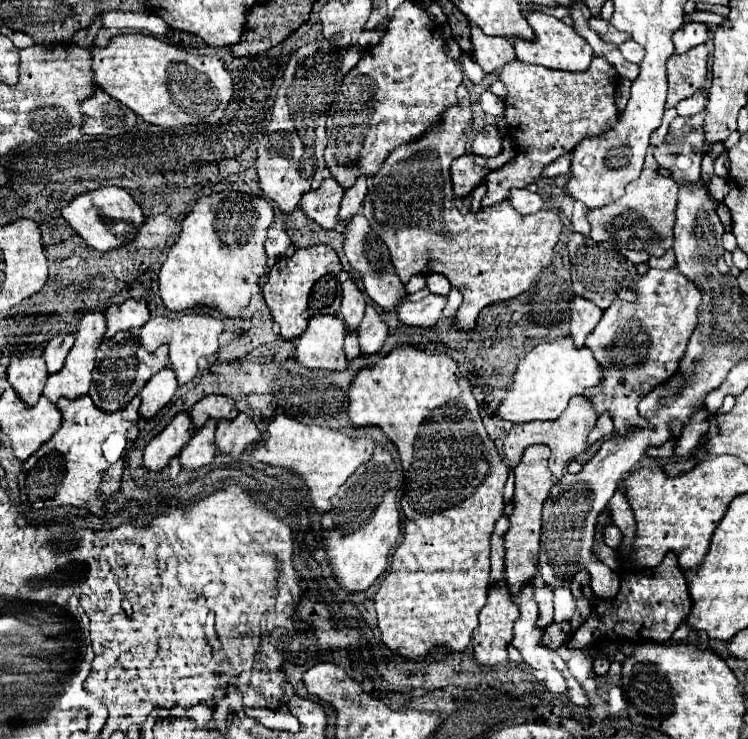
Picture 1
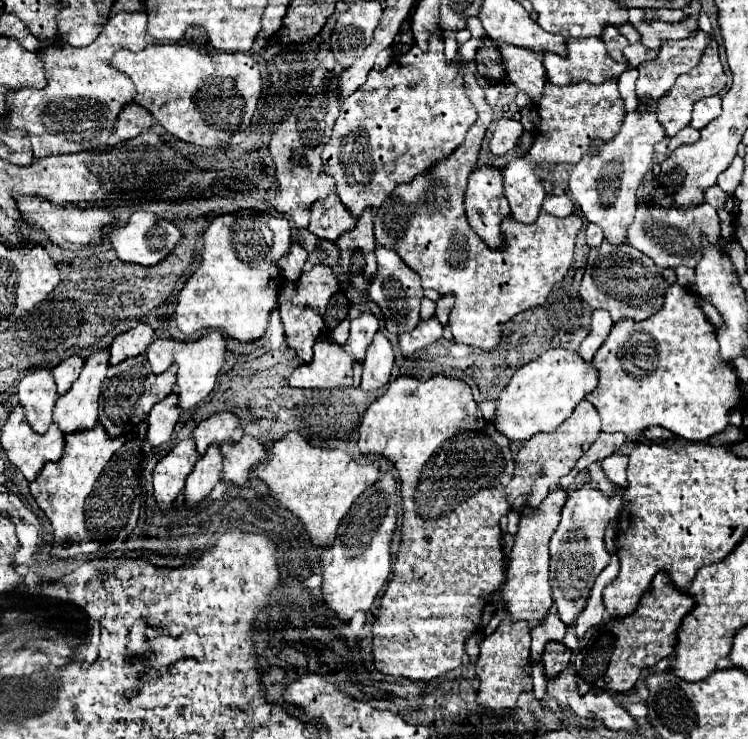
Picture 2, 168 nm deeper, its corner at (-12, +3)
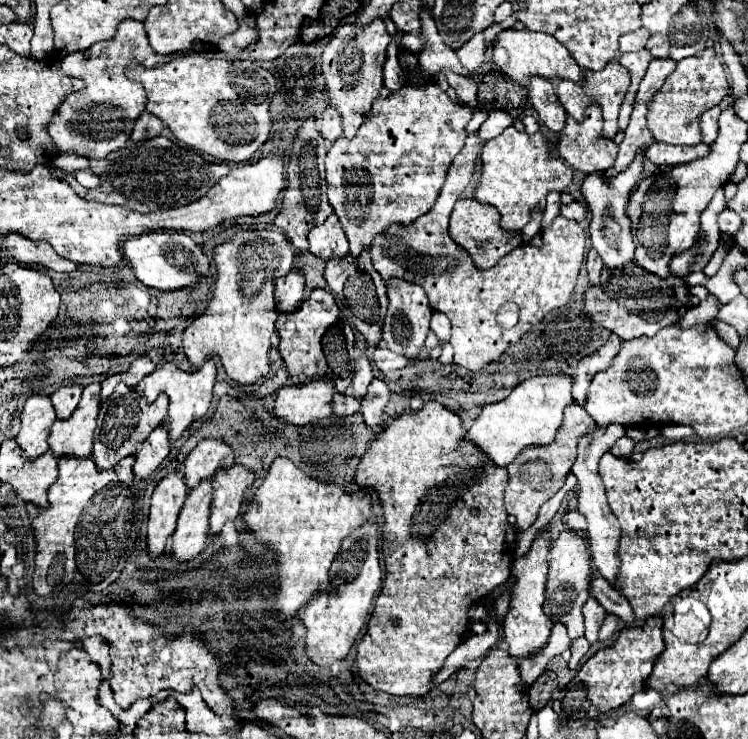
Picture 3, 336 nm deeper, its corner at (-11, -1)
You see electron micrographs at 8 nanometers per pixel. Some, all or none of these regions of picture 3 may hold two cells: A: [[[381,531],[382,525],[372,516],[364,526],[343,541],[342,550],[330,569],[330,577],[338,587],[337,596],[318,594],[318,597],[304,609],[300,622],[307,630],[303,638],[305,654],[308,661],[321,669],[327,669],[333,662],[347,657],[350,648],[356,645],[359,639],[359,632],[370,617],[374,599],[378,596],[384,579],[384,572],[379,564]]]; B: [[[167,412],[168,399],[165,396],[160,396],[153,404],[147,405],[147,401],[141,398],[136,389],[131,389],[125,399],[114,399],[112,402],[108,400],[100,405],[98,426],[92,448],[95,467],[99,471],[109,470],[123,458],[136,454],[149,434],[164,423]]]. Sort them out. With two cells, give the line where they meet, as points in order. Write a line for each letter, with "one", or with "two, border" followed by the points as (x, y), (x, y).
A: one
B: one

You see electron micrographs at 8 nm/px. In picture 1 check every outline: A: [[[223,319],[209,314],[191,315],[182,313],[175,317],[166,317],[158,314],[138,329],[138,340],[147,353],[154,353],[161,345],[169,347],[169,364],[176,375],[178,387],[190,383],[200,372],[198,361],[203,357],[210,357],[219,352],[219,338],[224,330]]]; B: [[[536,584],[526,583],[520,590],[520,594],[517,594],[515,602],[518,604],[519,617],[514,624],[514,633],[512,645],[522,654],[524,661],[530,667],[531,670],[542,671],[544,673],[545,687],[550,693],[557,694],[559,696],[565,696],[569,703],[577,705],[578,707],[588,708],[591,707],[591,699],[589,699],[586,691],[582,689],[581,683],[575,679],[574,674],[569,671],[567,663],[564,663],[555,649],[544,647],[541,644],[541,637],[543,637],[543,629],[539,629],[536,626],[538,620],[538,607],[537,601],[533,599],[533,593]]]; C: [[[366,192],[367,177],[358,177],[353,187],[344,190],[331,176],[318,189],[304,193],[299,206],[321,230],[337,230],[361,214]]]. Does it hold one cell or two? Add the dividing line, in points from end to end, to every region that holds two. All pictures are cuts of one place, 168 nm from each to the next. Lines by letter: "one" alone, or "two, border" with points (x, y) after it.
A: one
B: one
C: two, border (344, 190), (336, 217), (339, 226)

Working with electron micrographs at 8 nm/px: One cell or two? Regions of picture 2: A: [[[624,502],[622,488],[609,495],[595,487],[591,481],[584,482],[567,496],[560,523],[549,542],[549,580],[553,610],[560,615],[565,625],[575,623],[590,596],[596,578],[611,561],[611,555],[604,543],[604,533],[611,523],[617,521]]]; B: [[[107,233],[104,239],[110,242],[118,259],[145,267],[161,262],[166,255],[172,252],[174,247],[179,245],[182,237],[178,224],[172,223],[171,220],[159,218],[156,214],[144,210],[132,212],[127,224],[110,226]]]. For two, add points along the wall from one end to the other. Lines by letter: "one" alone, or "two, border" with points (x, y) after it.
A: one
B: one

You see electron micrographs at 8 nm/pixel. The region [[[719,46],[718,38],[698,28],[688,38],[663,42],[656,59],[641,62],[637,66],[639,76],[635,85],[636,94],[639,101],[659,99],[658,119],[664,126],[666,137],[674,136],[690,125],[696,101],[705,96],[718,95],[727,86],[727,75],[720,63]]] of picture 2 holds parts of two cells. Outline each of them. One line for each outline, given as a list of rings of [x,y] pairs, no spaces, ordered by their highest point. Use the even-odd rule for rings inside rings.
[[[698,28],[692,32],[692,35],[688,35],[688,38],[663,42],[660,50],[658,50],[656,59],[641,62],[637,66],[639,76],[635,89],[639,101],[646,98],[661,99],[661,97],[665,97],[665,94],[669,92],[676,78],[680,77],[680,74],[684,74],[698,65],[702,53],[708,48],[713,38],[710,34]]]
[[[713,38],[708,48],[702,53],[698,65],[686,73],[680,74],[680,77],[676,78],[672,88],[665,94],[665,97],[659,99],[658,119],[664,126],[666,137],[674,136],[681,129],[690,125],[691,114],[696,101],[701,100],[705,96],[718,95],[727,86],[727,75],[720,63],[719,46],[720,42],[718,38]]]

